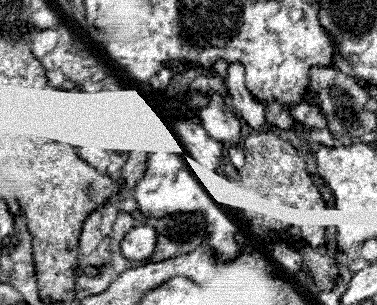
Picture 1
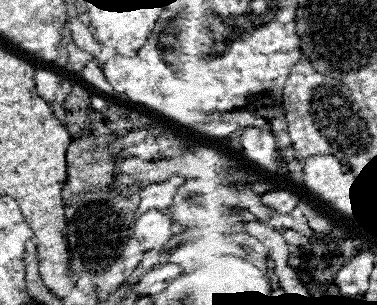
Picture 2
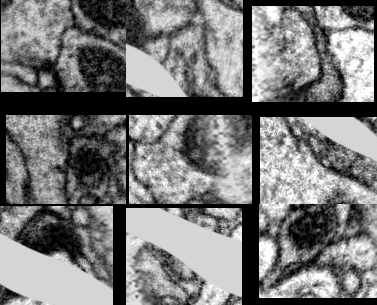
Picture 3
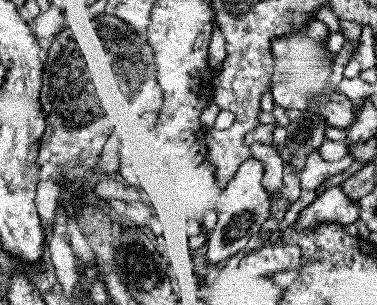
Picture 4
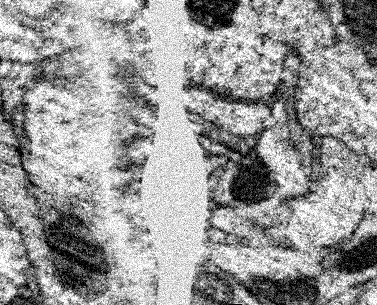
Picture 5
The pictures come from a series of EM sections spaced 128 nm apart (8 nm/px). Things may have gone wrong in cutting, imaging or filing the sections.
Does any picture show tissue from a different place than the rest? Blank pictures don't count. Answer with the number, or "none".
4

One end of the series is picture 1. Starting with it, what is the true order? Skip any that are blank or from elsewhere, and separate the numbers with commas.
1, 3, 2, 5

